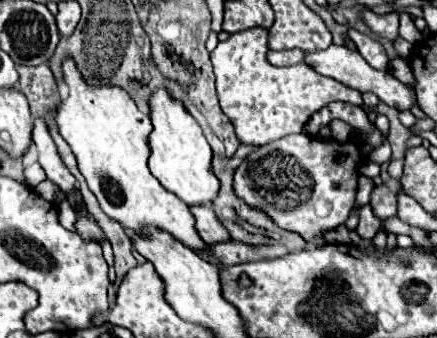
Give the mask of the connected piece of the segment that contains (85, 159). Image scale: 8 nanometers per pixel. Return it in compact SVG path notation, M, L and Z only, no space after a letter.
M65 60L63 76L69 88L69 98L61 102L55 120L61 136L77 156L79 170L85 176L89 190L97 196L103 212L117 220L123 228L131 228L135 232L141 232L143 228L159 228L169 232L193 252L213 256L211 244L199 236L195 218L187 204L165 190L147 166L147 158L151 154L149 116L143 114L137 104L125 92L121 92L121 88L87 86L73 60Z

